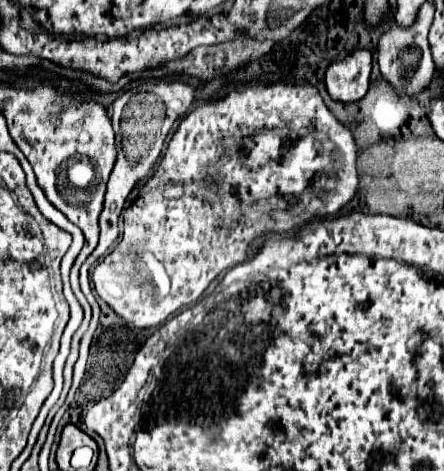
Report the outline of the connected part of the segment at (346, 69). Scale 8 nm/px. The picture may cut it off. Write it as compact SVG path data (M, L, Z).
M368 49L352 51L344 59L334 59L326 69L326 87L332 99L348 103L360 101L368 91L372 55Z

